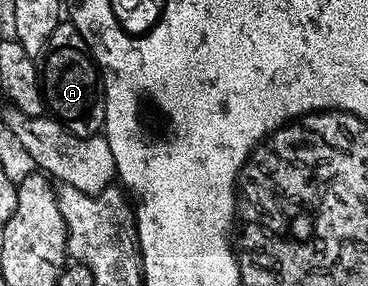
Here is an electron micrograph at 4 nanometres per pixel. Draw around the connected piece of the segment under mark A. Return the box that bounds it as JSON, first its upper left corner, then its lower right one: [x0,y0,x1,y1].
[42,21,104,135]

